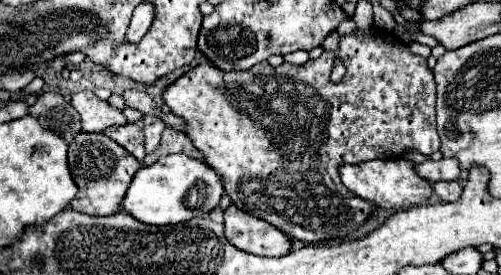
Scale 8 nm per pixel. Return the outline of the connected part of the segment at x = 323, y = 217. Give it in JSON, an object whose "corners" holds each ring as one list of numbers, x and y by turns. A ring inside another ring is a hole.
{"corners":[[379,27,355,29,351,35,341,37,337,51,323,51,321,57,309,59,303,65,291,65,291,63,285,61,279,67,271,67,267,61,263,61,263,63,253,65,247,71,221,71,215,65,203,61,195,69,181,75,175,83,171,83,163,91,163,101,165,101,165,105,169,105,169,109,177,117,181,117,185,121,185,125,187,125,185,135,205,155,205,163,211,165,217,171,217,175,221,177,221,183,225,185,225,193,231,197,235,207,247,211,253,217,259,217,259,219,275,225,277,229,281,229,289,237,305,241,305,243,323,243,323,241,329,241,329,239,345,237,351,231,355,231,369,217,369,213,375,209,373,203,361,201,359,197,349,193,345,189,345,185,341,185,339,165,361,163,361,161,369,161,369,159,397,159,407,149,415,149,415,151,425,153,425,155,439,151,439,135,437,135,437,129,435,129,435,79,433,79,433,71,427,67,427,61,419,55,413,55,409,51,409,47,399,37,395,37,393,33,379,29],[337,57,343,61,347,73,343,75,343,79,339,83,333,83,329,77,331,77,331,69,333,69,333,63,335,63]]}

